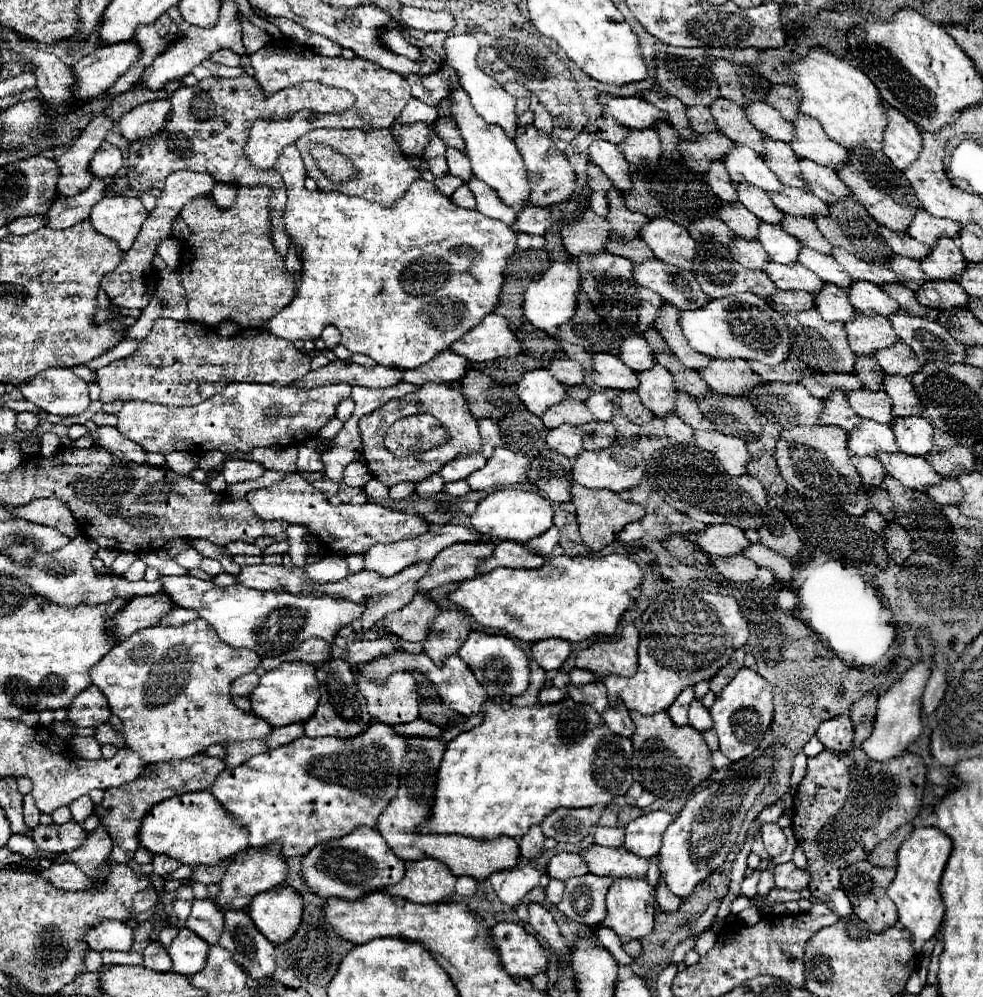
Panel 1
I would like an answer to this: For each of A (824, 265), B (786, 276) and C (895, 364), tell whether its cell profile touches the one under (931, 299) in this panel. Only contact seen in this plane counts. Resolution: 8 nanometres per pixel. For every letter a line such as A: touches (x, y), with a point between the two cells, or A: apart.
A: apart
B: apart
C: apart

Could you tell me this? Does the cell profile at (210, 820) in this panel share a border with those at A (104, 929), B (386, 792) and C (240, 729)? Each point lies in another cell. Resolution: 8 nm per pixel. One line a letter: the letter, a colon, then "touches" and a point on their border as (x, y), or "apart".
A: apart
B: touches (231, 816)
C: apart

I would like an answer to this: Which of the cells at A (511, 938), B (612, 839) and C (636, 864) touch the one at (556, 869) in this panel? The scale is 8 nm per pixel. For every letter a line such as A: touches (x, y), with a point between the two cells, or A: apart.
A: apart
B: apart
C: touches (584, 861)

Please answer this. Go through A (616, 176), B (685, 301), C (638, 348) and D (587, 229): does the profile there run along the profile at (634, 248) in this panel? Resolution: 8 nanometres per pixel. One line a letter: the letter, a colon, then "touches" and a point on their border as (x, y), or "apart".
A: apart
B: touches (644, 260)
C: apart
D: touches (605, 243)

